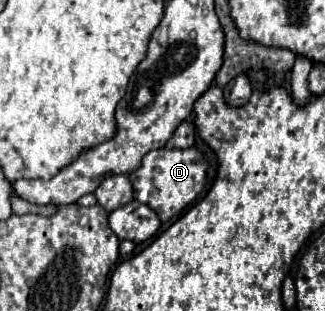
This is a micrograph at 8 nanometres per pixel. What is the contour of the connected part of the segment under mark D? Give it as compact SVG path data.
M196 147L188 149L154 149L144 155L140 167L130 173L130 181L134 187L134 199L148 205L156 211L162 223L178 219L178 215L196 201L196 197L204 191L208 179L208 161L204 153Z

